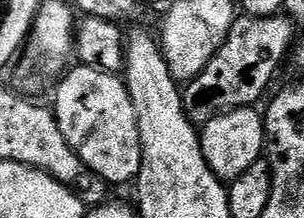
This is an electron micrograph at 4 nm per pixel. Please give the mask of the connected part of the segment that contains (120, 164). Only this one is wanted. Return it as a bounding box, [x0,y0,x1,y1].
[52,65,142,184]

